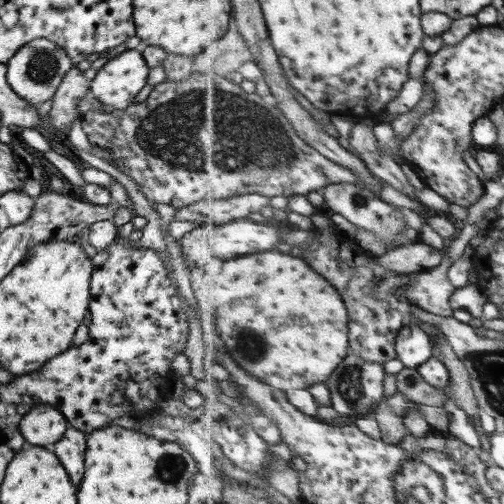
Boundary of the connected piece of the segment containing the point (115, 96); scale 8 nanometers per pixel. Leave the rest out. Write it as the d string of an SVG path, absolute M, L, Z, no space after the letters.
M139 48L125 49L112 57L89 81L88 88L93 93L93 98L106 105L110 110L121 110L133 103L133 98L143 86L147 78L148 66L140 55Z

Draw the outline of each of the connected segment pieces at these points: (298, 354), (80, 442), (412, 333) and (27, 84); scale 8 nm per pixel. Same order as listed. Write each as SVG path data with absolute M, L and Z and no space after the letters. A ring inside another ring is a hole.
M279 252L249 254L249 256L241 256L241 258L223 262L225 262L223 274L221 274L223 280L219 280L219 282L237 282L237 284L233 284L233 292L237 294L237 300L227 300L225 304L219 306L219 332L221 332L223 340L227 342L229 354L241 364L241 368L245 372L251 372L253 376L257 376L259 380L267 382L273 388L279 388L285 392L288 392L289 388L309 388L311 384L327 380L335 372L335 368L345 360L345 356L349 354L349 316L347 316L349 312L347 312L345 302L343 302L341 294L337 292L337 288L329 280L325 280L319 272L315 272L305 260L295 258L295 256L287 256L287 254L279 254ZM255 340L257 340L257 346L259 346L259 358L257 360L255 360Z
M67 424L65 434L61 440L53 443L53 452L63 464L69 474L69 480L77 486L83 476L83 450L85 450L85 436L74 426Z
M419 326L405 327L398 332L396 353L404 368L418 370L433 358L432 336Z
M37 37L24 44L5 63L6 81L19 98L24 98L28 104L44 108L56 91L63 75L74 66L67 58L65 51L43 37Z

